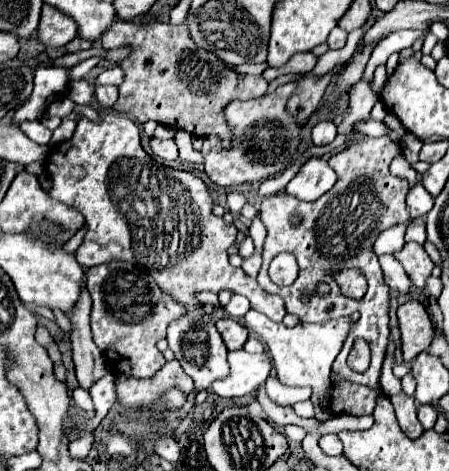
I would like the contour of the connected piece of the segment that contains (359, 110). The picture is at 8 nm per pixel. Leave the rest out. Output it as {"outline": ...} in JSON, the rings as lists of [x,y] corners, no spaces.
{"outline":[[[360,79],[360,81],[356,83],[356,91],[350,95],[350,117],[346,117],[344,123],[338,125],[338,133],[352,135],[352,125],[354,125],[358,119],[366,119],[366,115],[370,113],[374,101],[376,101],[376,97],[372,95],[372,91],[370,91],[370,87],[368,87],[368,81]]]}

